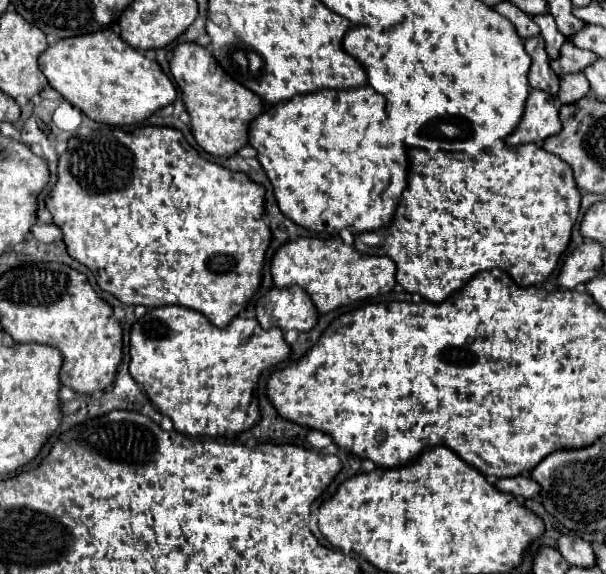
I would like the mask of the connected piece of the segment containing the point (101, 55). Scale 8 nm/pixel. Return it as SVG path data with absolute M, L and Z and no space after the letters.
M102 29L100 33L90 33L88 37L70 37L68 41L58 41L48 47L46 53L40 55L40 69L46 75L48 83L74 107L82 109L84 115L98 123L106 125L138 125L146 121L150 115L168 107L176 99L176 85L168 79L162 67L148 59L138 49L132 49L122 37L110 29Z

